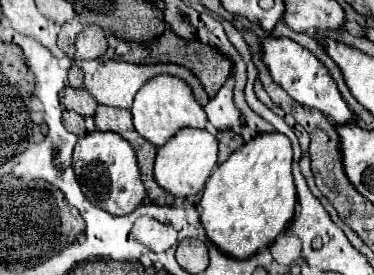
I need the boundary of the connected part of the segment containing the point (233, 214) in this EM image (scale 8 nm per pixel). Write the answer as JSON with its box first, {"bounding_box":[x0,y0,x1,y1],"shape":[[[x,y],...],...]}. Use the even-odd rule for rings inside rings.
{"bounding_box":[200,132,296,258],"shape":[[[280,132],[258,134],[242,144],[206,180],[200,198],[200,220],[206,236],[232,258],[250,258],[260,248],[268,248],[290,224],[296,206],[292,178],[292,148],[288,136]]]}

